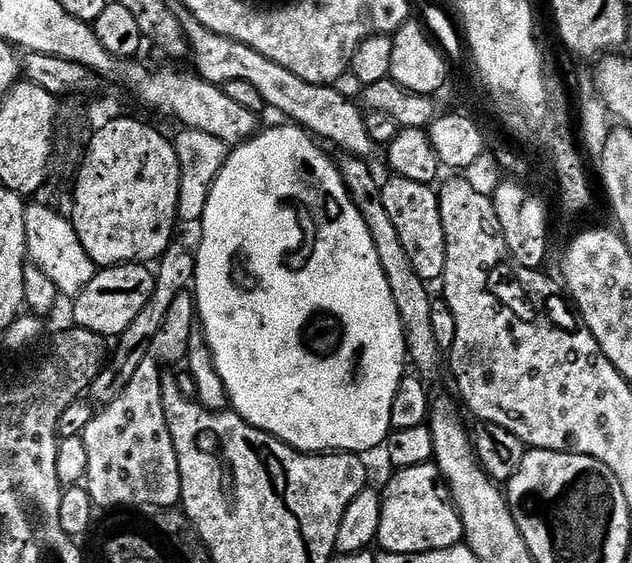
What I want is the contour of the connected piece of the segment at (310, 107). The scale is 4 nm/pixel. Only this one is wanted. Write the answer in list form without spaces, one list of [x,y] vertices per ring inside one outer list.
[[[184,18],[183,30],[187,33],[193,59],[195,55],[194,70],[205,81],[220,85],[229,81],[249,81],[249,85],[254,85],[261,92],[268,108],[280,111],[287,118],[284,120],[302,127],[312,136],[320,140],[328,139],[333,146],[347,151],[343,153],[348,156],[371,157],[377,150],[375,138],[367,127],[368,116],[364,108],[356,100],[341,97],[334,85],[305,81],[297,77],[297,73],[289,73],[289,69],[269,61],[269,57],[257,53],[249,45],[238,43],[228,35],[213,33],[208,27],[201,26],[196,19]]]

